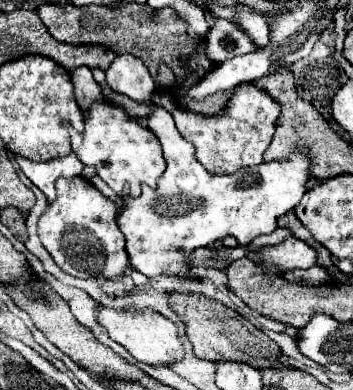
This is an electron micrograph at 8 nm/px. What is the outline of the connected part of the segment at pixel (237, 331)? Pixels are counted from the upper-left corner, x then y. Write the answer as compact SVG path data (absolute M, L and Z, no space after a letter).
M171 292L169 296L171 310L181 318L187 330L187 338L193 344L193 352L199 358L217 362L217 360L237 360L247 362L253 368L269 368L279 366L279 346L259 328L255 328L245 316L237 314L235 310L227 308L225 304L211 300L201 294L185 294L185 292Z

